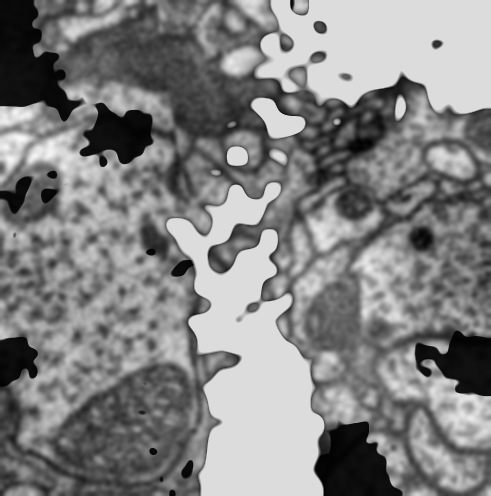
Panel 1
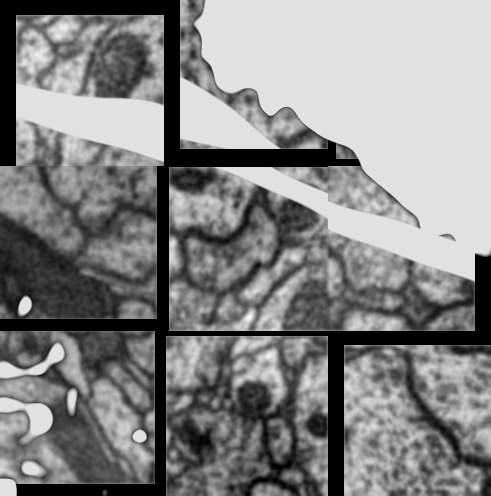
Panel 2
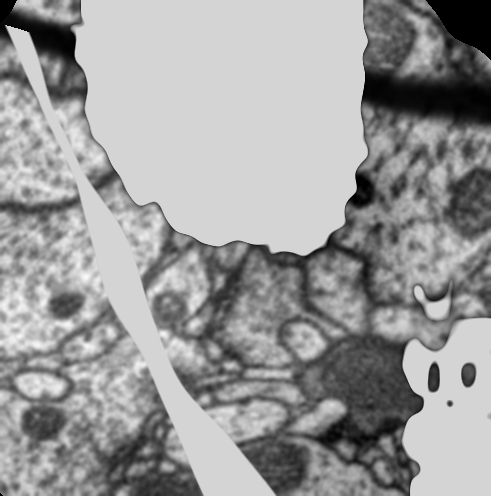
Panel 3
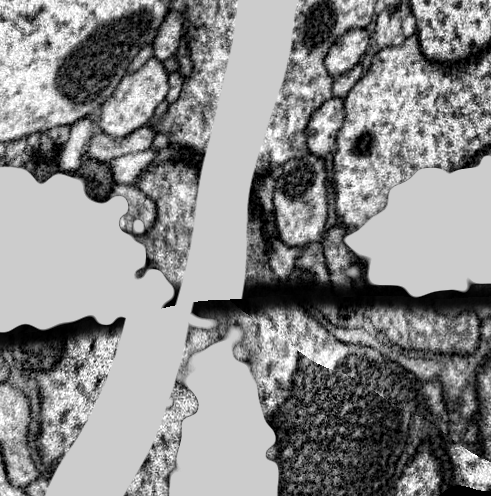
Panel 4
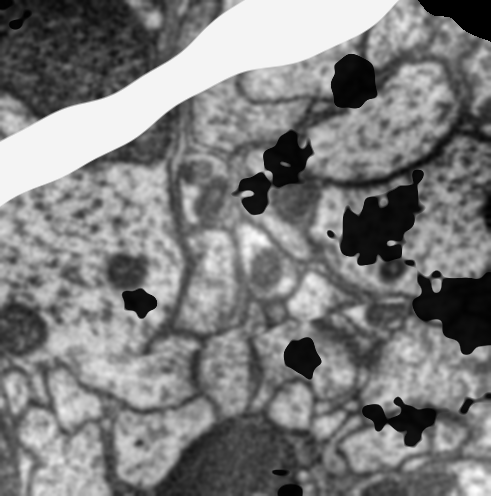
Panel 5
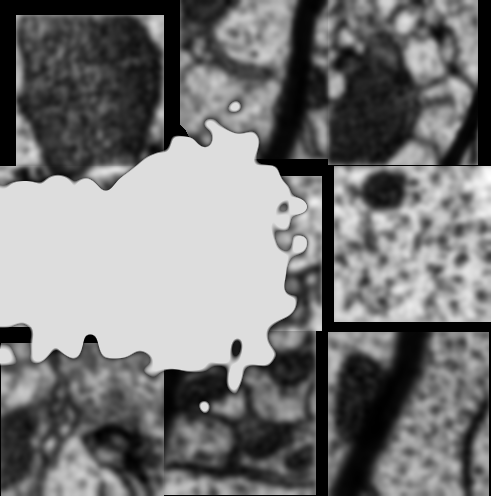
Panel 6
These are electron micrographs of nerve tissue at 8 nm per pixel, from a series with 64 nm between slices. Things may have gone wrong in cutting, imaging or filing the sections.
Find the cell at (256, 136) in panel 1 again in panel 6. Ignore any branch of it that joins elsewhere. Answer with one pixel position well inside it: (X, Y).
(423, 62)

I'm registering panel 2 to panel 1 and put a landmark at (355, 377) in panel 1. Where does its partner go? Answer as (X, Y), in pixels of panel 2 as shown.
(358, 299)

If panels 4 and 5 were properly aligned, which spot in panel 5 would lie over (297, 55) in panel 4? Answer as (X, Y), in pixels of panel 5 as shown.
(489, 361)

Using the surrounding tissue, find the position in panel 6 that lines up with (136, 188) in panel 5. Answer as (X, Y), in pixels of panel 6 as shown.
(480, 186)

